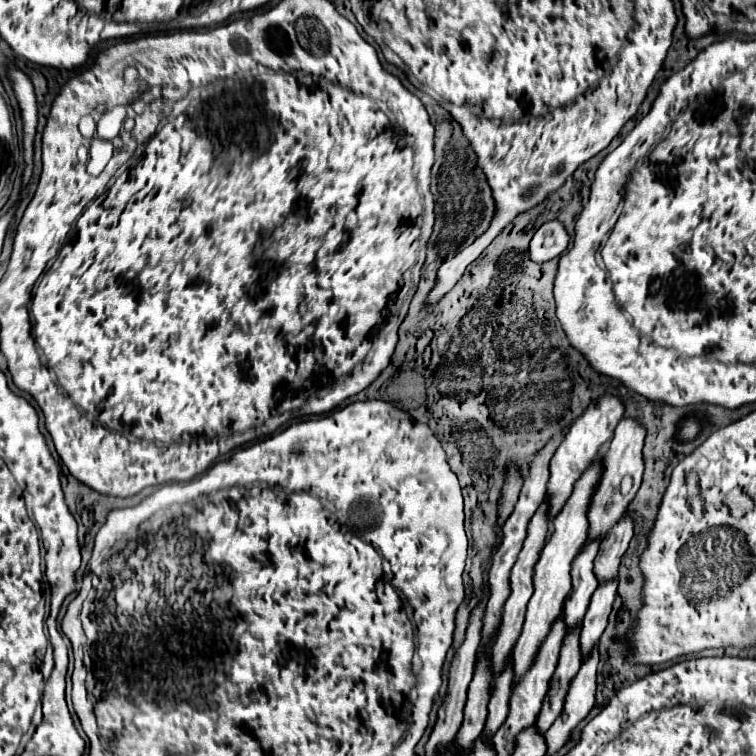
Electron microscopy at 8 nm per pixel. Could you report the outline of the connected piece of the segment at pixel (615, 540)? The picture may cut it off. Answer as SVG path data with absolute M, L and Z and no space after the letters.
M622 517L622 521L600 541L600 551L594 559L594 575L598 583L606 583L618 575L618 565L620 557L628 549L628 543L632 539L634 531L634 521Z

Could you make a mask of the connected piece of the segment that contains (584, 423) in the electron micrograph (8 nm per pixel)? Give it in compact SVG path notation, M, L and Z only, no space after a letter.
M602 395L598 399L596 405L590 405L586 409L586 413L576 419L572 423L572 427L568 429L568 433L564 435L562 443L558 445L554 457L550 459L550 479L548 479L548 521L552 523L552 519L562 511L562 507L566 505L566 501L570 499L576 481L582 477L582 473L586 471L586 467L590 467L594 463L594 459L600 455L602 447L612 439L614 429L618 425L618 421L624 415L624 407L618 401L618 397L614 395Z

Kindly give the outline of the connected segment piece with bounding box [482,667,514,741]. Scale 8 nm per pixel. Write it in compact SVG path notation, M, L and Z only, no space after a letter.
M506 667L506 671L496 679L494 691L490 695L490 703L488 703L488 719L484 725L484 737L486 741L490 741L494 737L494 733L500 729L500 725L506 721L508 715L508 699L510 699L510 691L512 691L512 667Z

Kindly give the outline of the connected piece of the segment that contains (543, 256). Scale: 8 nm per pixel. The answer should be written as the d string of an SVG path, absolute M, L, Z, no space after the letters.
M560 221L544 223L530 241L530 259L542 263L558 257L570 243L570 237Z

